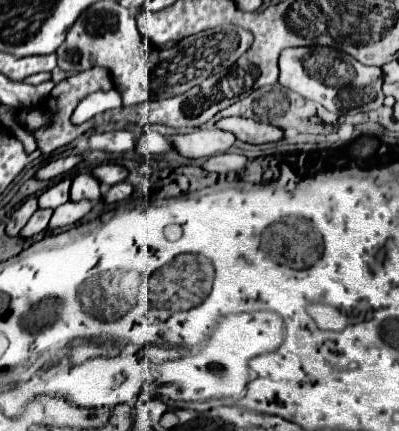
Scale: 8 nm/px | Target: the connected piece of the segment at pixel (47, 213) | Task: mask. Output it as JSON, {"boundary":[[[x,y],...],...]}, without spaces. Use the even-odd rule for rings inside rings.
{"boundary":[[[37,210],[35,216],[29,220],[29,224],[21,230],[21,236],[23,238],[31,238],[31,236],[37,236],[41,232],[45,232],[49,228],[49,220],[51,220],[51,210]]]}

